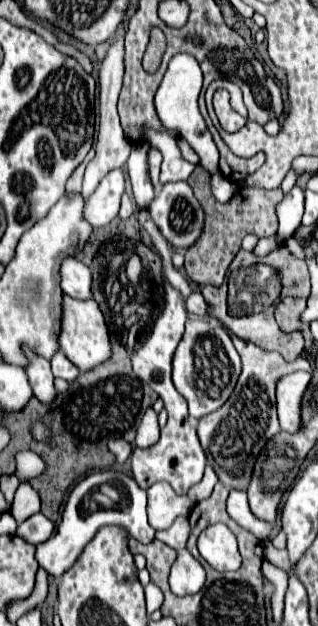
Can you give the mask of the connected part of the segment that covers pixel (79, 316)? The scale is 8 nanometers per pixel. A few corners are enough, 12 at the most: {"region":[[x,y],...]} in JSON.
{"region":[[63,298],[61,352],[83,372],[111,358],[95,300]]}

